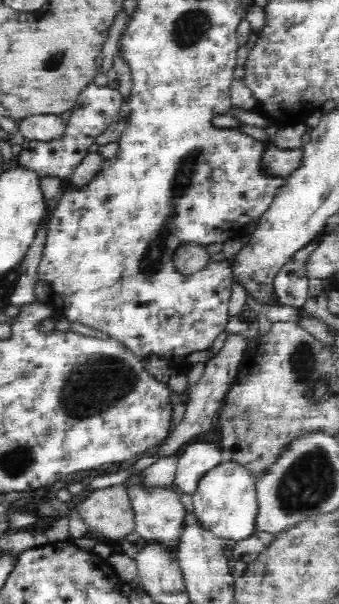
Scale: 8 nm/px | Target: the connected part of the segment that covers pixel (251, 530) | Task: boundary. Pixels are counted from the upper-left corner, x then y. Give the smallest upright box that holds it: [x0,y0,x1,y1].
[192,461,258,542]

